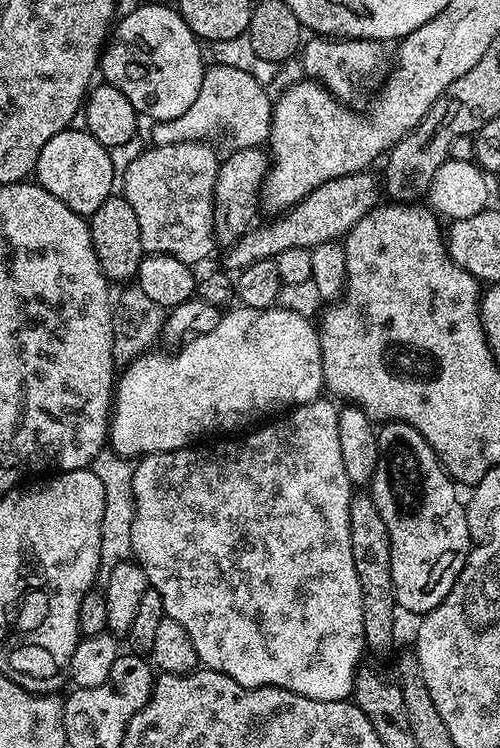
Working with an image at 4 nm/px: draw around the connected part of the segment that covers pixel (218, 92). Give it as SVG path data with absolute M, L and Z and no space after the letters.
M213 63L205 69L198 98L191 103L186 113L178 118L155 121L151 125L151 143L158 146L198 142L207 137L204 135L220 128L230 134L235 147L259 147L271 137L274 102L267 92L267 87L250 74Z

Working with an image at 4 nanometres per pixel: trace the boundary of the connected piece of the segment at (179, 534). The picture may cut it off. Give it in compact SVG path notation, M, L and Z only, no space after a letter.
M324 399L295 405L291 410L256 426L261 428L253 427L253 432L245 440L224 438L221 444L212 444L209 448L189 446L139 457L134 467L136 513L132 556L135 563L143 568L151 588L162 594L165 617L178 622L178 626L190 634L197 661L205 669L226 674L247 688L285 688L311 700L346 700L353 695L356 674L362 664L360 659L366 653L362 582L358 582L354 554L350 554L350 502L354 486L350 478L346 478L346 462L342 462L338 408L331 404L331 399Z

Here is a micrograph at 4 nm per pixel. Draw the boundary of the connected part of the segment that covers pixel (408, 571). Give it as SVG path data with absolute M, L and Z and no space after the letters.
M405 427L403 431L397 440L386 444L387 456L372 475L370 495L375 500L382 514L382 522L386 522L386 530L390 534L397 605L403 611L405 608L408 612L423 614L433 612L448 597L457 578L468 565L468 554L474 547L474 541L470 538L470 530L466 530L464 504L456 497L457 485L444 471L443 464L436 457L436 451L425 442L417 428Z

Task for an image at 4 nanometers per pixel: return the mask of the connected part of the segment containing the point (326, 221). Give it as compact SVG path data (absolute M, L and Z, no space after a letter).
M371 171L352 172L349 176L339 176L322 186L318 186L302 202L288 209L279 217L280 224L273 228L249 227L248 231L231 245L227 267L239 270L259 260L271 260L282 250L291 248L314 249L322 242L339 241L347 236L364 215L381 203L382 184L371 176Z

